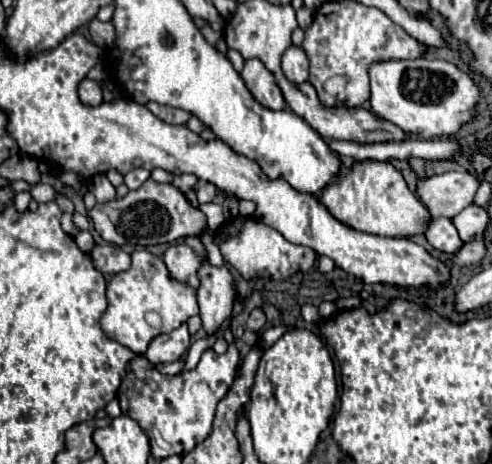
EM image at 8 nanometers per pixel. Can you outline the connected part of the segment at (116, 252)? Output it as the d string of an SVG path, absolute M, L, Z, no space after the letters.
M114 244L94 246L90 256L92 256L94 268L100 270L102 274L116 274L130 268L130 256Z

